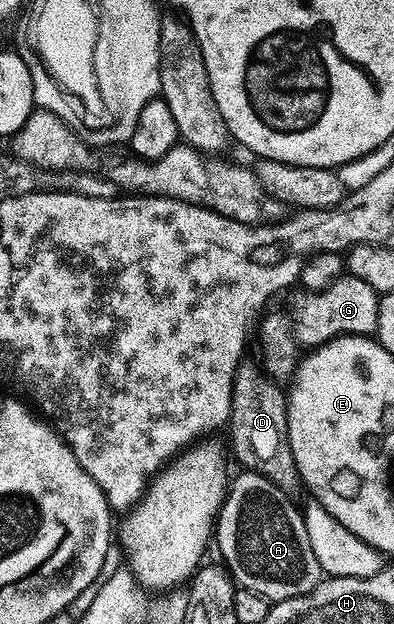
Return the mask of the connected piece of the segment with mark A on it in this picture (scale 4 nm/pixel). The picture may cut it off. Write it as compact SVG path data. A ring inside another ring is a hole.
M246 469L239 473L236 479L234 476L230 480L223 508L213 528L214 542L219 542L219 555L224 559L220 560L242 590L257 593L272 604L309 593L325 576L317 556L313 554L313 545L309 545L309 533L305 529L302 510L265 476Z

